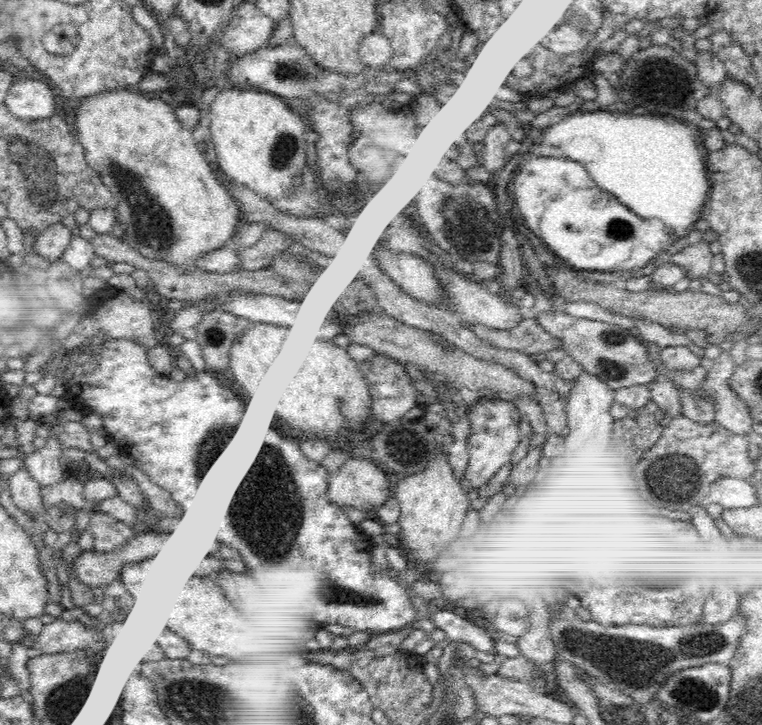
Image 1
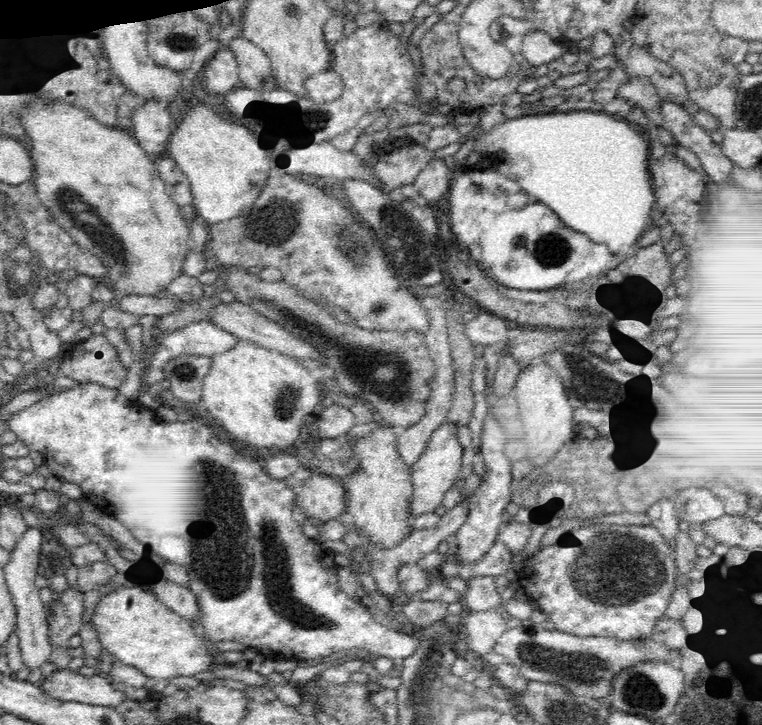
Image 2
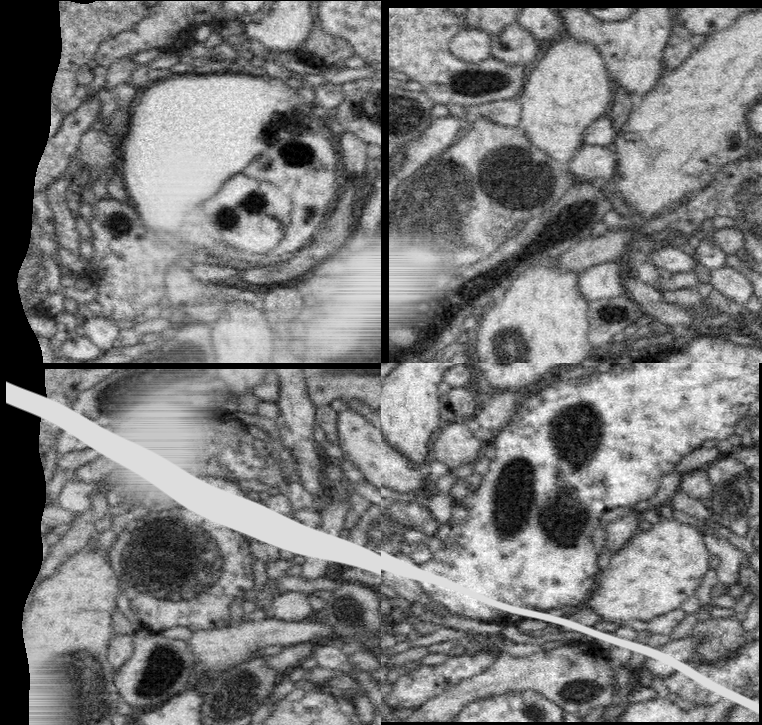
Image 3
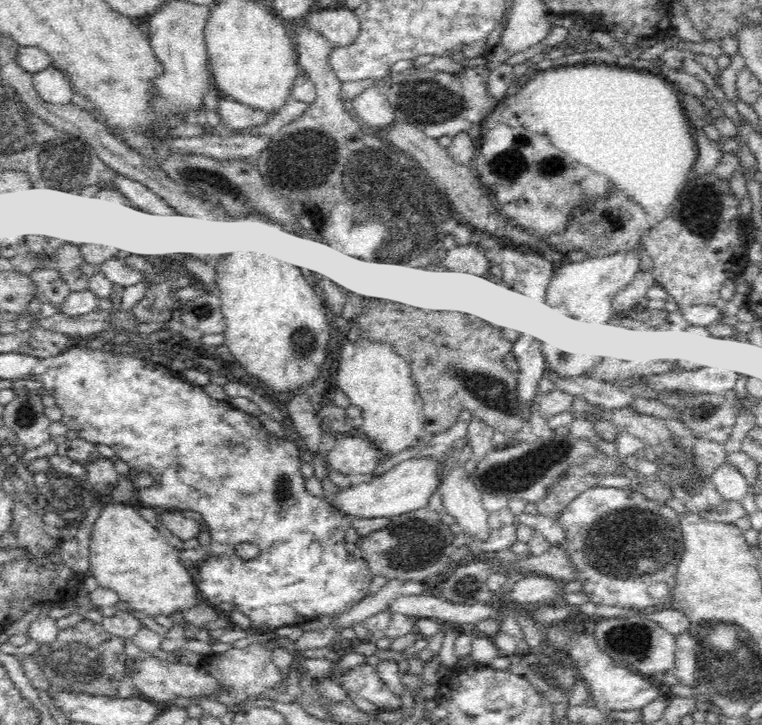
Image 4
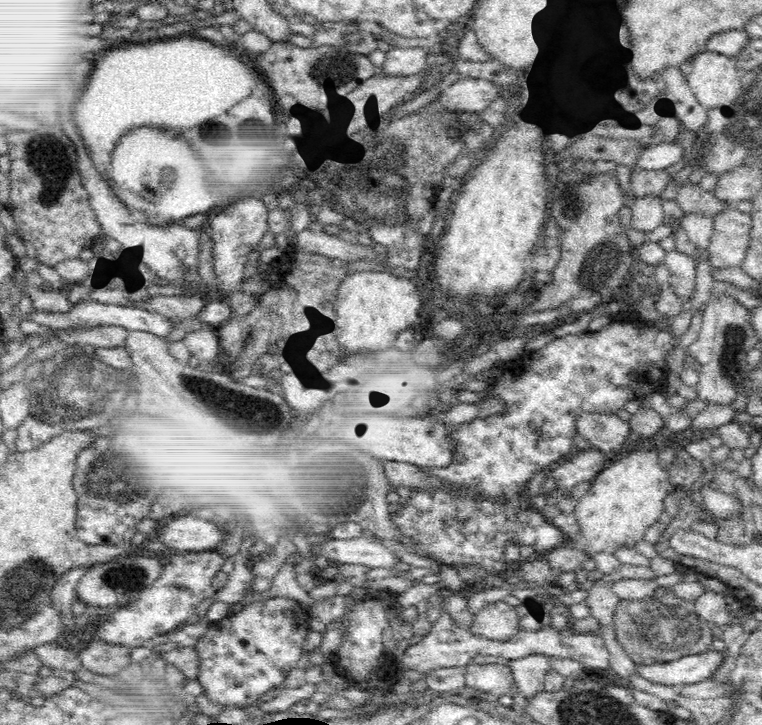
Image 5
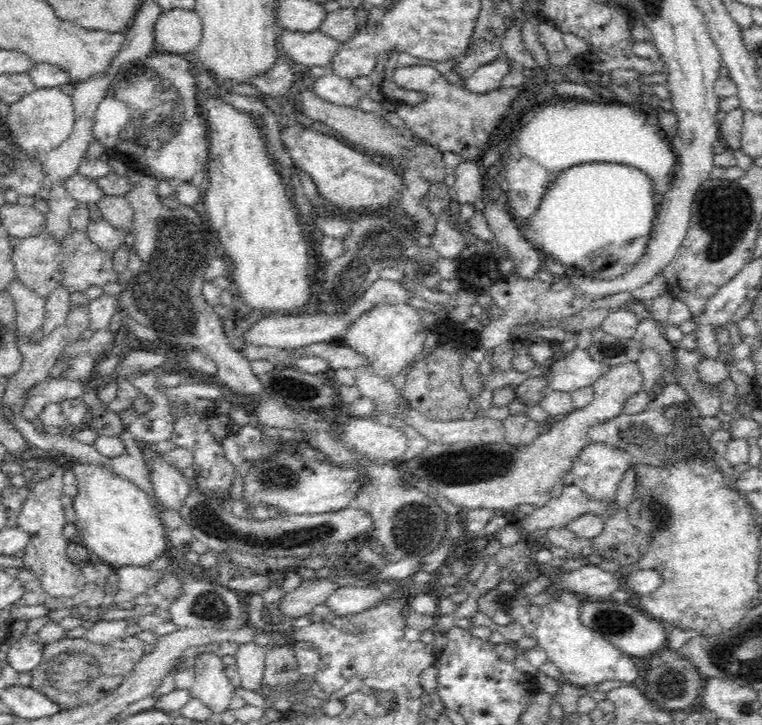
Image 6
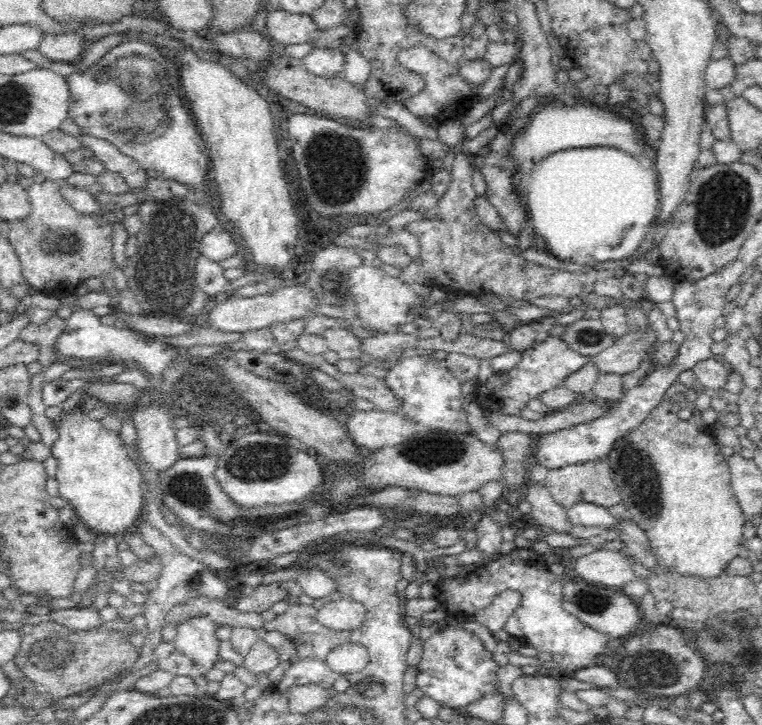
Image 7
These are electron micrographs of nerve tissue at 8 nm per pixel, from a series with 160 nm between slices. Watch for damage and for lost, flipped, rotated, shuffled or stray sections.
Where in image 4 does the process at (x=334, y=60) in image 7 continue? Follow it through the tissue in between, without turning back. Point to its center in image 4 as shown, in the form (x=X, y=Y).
(x=373, y=106)

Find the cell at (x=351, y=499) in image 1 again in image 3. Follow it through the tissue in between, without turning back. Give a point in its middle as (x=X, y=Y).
(x=455, y=446)

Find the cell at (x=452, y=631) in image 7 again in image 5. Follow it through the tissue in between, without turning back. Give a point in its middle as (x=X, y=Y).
(x=243, y=656)

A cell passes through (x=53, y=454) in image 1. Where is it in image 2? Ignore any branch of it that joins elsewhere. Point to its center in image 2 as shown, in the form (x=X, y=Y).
(x=31, y=626)

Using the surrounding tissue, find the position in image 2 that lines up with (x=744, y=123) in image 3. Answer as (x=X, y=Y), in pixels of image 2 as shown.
(x=34, y=166)

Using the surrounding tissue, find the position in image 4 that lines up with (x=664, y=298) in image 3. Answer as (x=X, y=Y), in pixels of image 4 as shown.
(x=153, y=311)

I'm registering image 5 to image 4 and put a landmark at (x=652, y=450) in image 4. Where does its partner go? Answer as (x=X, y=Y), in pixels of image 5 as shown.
(x=94, y=386)

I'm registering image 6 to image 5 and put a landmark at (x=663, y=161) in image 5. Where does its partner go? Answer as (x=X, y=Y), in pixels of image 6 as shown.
(x=98, y=204)

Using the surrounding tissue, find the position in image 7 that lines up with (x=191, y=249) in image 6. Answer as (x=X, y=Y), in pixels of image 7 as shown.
(x=186, y=235)

